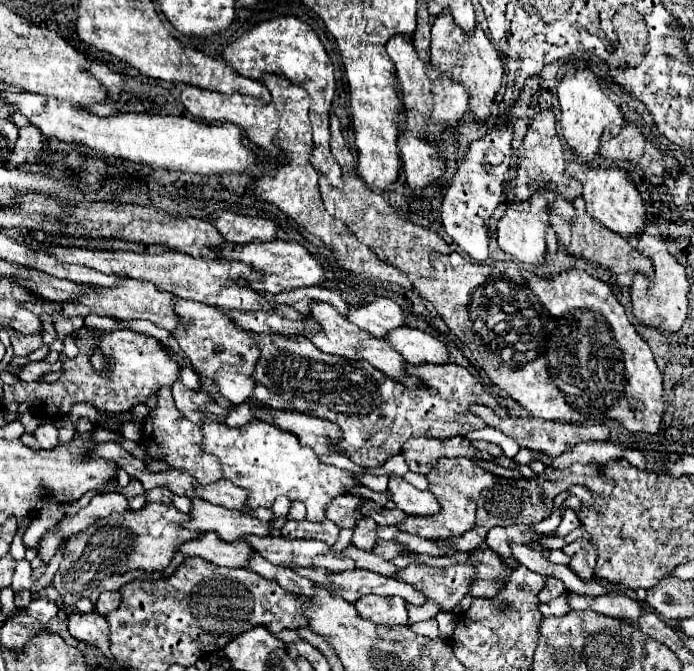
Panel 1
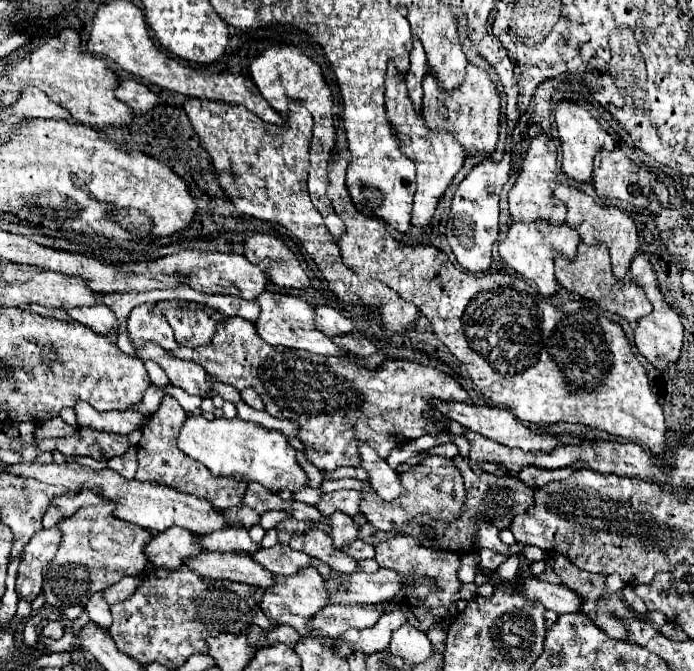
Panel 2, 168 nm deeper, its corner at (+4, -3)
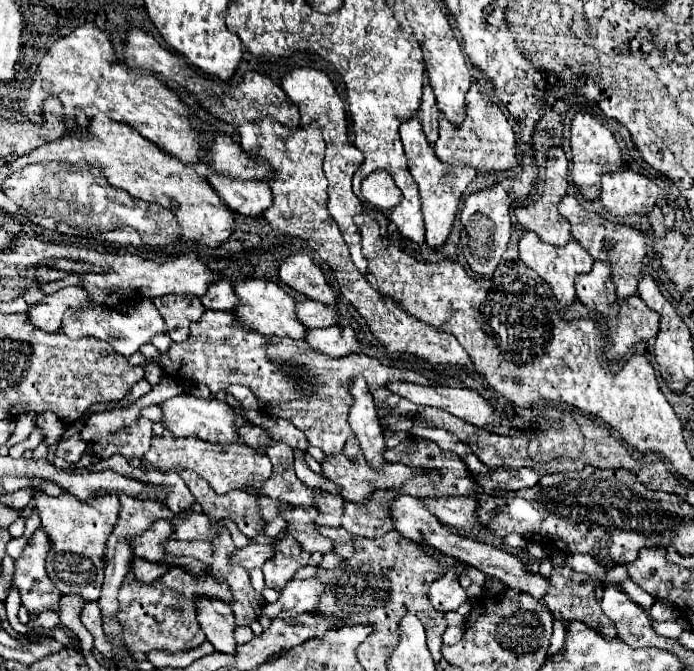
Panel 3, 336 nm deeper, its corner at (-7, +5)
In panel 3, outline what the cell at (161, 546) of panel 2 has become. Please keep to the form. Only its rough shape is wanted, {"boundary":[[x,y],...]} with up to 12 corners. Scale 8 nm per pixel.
{"boundary":[[159,519],[131,539],[131,555],[159,561],[173,525]]}

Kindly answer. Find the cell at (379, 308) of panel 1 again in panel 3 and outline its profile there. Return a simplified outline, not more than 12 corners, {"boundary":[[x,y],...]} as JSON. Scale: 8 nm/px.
{"boundary":[[299,301],[295,317],[309,329],[335,325],[335,311],[317,301]]}

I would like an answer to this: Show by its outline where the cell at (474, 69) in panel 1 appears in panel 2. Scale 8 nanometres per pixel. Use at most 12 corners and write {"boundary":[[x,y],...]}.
{"boundary":[[468,63],[448,93],[426,73],[422,113],[450,129],[466,155],[492,153],[500,95],[490,73]]}

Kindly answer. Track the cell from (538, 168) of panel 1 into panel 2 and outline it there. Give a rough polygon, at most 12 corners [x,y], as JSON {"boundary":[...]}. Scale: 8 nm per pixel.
{"boundary":[[532,137],[508,193],[514,221],[566,219],[556,187],[556,145]]}

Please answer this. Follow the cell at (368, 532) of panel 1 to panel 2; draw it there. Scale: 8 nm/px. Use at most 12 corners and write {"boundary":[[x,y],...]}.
{"boundary":[[332,515],[330,535],[338,549],[358,539],[350,515]]}

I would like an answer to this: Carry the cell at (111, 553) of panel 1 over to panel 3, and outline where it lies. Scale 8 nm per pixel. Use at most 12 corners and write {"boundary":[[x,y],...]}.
{"boundary":[[39,493],[51,539],[49,579],[85,601],[101,595],[115,495]]}

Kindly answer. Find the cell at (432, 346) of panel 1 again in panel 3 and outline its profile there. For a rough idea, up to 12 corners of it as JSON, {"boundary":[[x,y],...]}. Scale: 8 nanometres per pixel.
{"boundary":[[351,327],[309,329],[305,343],[329,357],[363,349]]}

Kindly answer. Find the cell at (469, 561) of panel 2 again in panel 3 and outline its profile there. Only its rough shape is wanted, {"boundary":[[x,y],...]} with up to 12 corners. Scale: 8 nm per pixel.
{"boundary":[[457,575],[439,577],[429,601],[439,611],[469,603]]}

